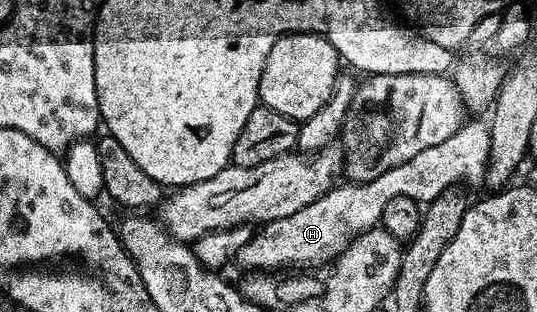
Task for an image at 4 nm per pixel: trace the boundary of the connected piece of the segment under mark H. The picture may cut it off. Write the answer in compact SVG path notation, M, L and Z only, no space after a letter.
M466 120L451 139L443 139L443 143L427 147L427 151L419 151L419 155L399 163L399 167L391 167L391 171L383 171L383 175L370 181L334 184L322 197L315 199L315 203L307 203L303 211L264 222L247 247L237 253L236 264L241 264L245 271L281 271L286 267L323 265L341 254L360 233L378 228L383 207L392 198L405 195L418 203L428 203L453 186L480 186L491 163L492 152L490 126L486 122L484 125L481 121Z

